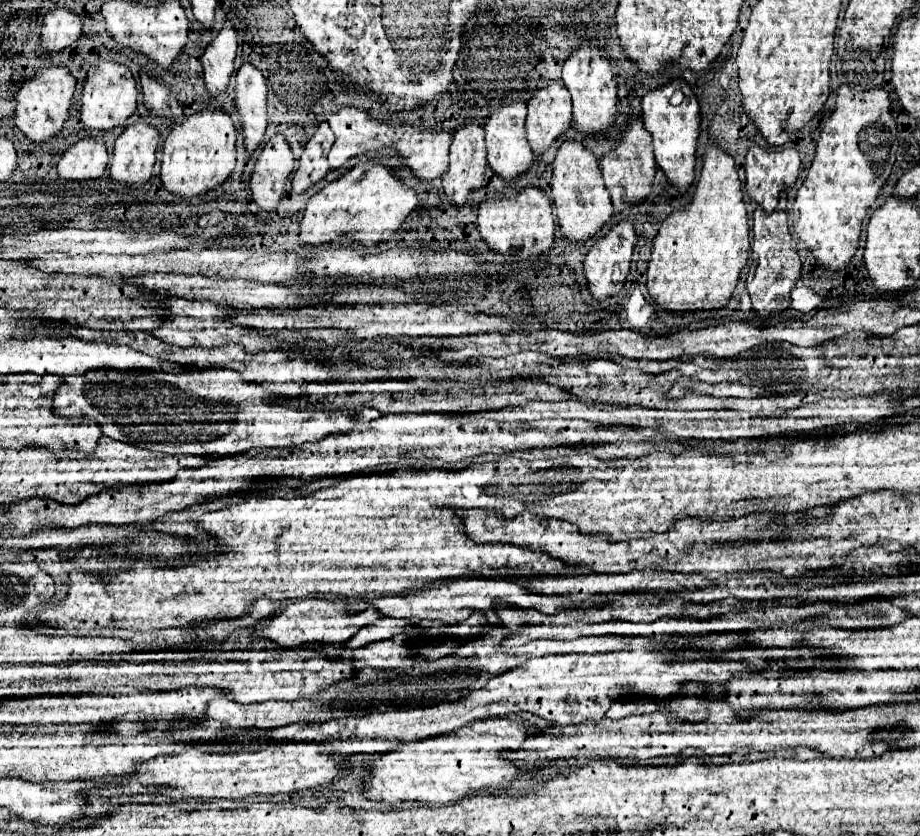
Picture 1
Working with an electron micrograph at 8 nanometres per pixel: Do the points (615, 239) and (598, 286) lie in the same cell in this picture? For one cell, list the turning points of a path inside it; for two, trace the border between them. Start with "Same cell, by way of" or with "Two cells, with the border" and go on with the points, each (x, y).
Same cell, by way of (607, 248), (607, 274)

